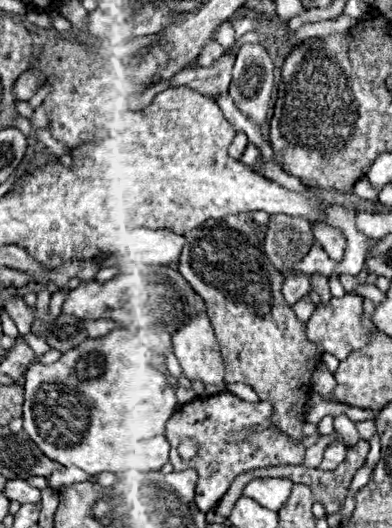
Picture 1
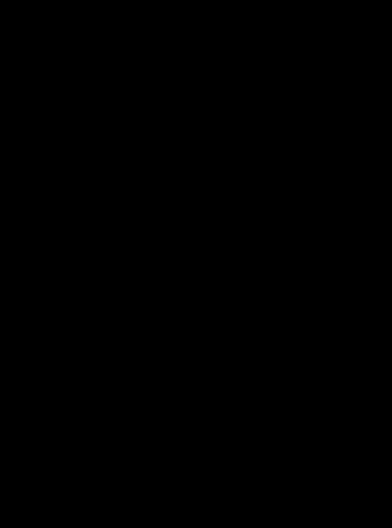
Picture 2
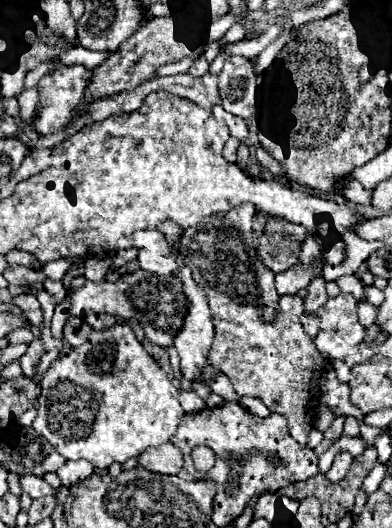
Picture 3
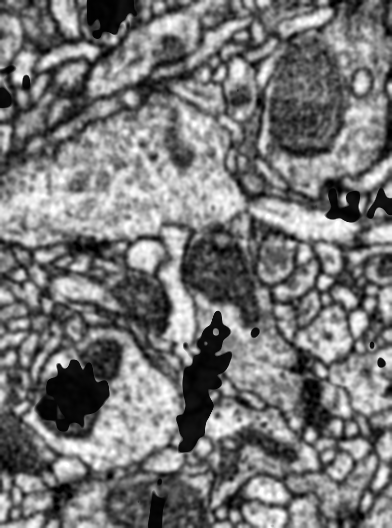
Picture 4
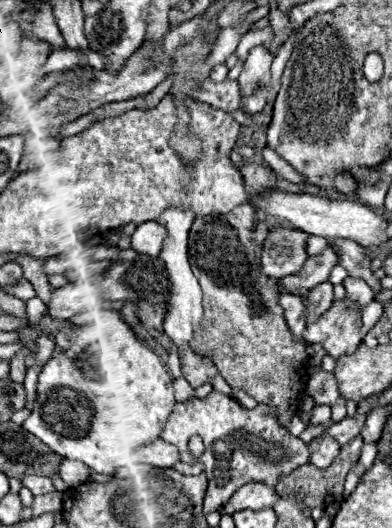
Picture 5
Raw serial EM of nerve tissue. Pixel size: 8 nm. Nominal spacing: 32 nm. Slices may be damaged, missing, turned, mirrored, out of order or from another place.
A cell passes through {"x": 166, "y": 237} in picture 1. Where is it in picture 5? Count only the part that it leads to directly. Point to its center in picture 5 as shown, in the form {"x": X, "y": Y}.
{"x": 149, "y": 238}

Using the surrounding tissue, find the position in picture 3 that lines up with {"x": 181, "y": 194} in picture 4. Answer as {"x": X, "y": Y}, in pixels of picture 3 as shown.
{"x": 176, "y": 187}

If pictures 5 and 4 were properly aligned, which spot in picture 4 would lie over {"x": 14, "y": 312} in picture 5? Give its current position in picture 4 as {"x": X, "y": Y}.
{"x": 27, "y": 299}

